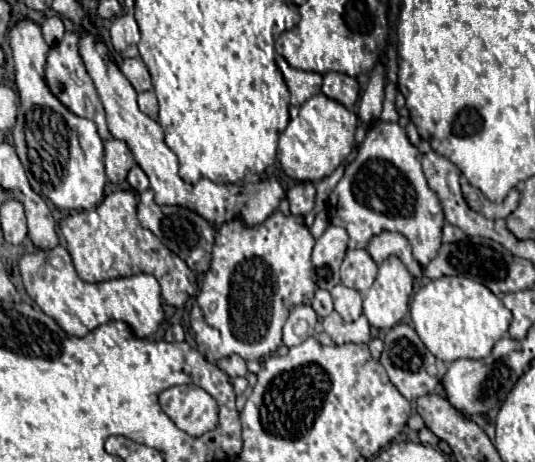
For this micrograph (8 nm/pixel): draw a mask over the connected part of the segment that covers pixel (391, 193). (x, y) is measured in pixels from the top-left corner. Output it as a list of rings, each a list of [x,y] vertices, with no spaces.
[[[380,120],[368,130],[368,134],[358,150],[358,156],[346,166],[342,180],[336,184],[336,188],[332,190],[330,200],[328,200],[330,222],[346,228],[346,232],[350,236],[348,248],[366,248],[368,242],[372,240],[372,236],[376,236],[384,230],[396,230],[410,240],[414,258],[420,262],[420,266],[426,266],[438,254],[436,246],[440,248],[440,244],[442,244],[444,214],[442,214],[442,206],[440,206],[436,194],[428,188],[420,160],[422,160],[422,152],[410,144],[404,128],[400,128],[396,122]]]

